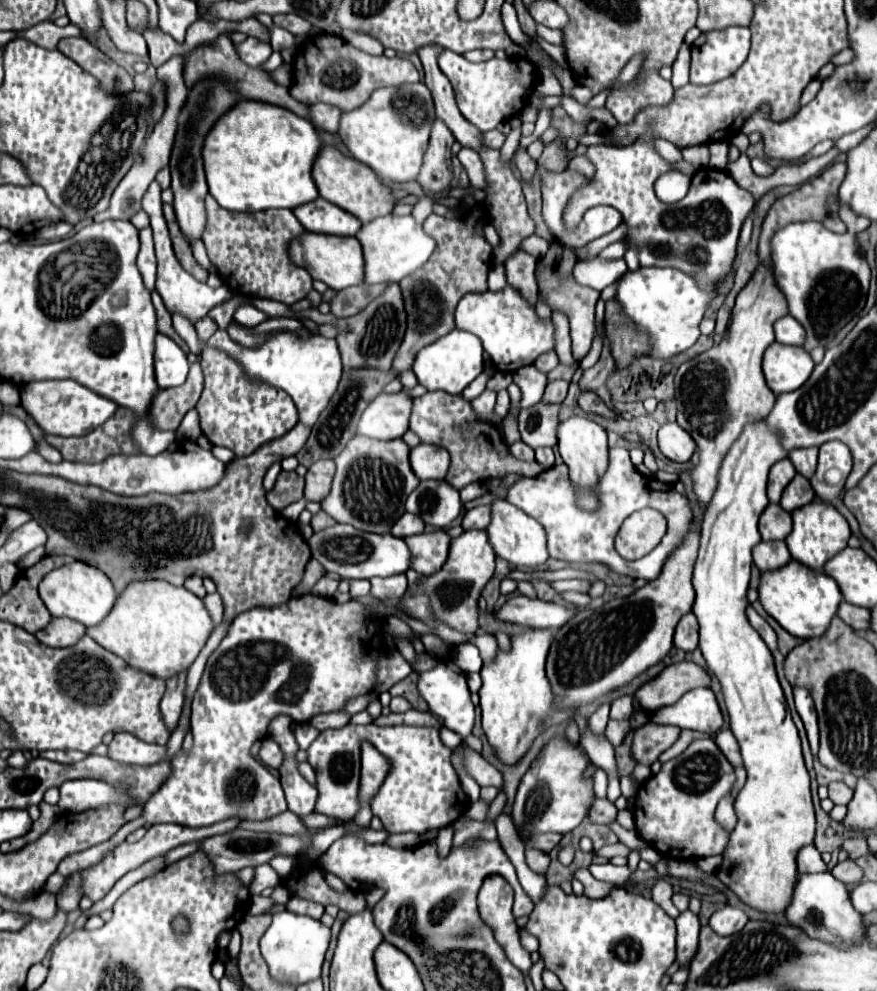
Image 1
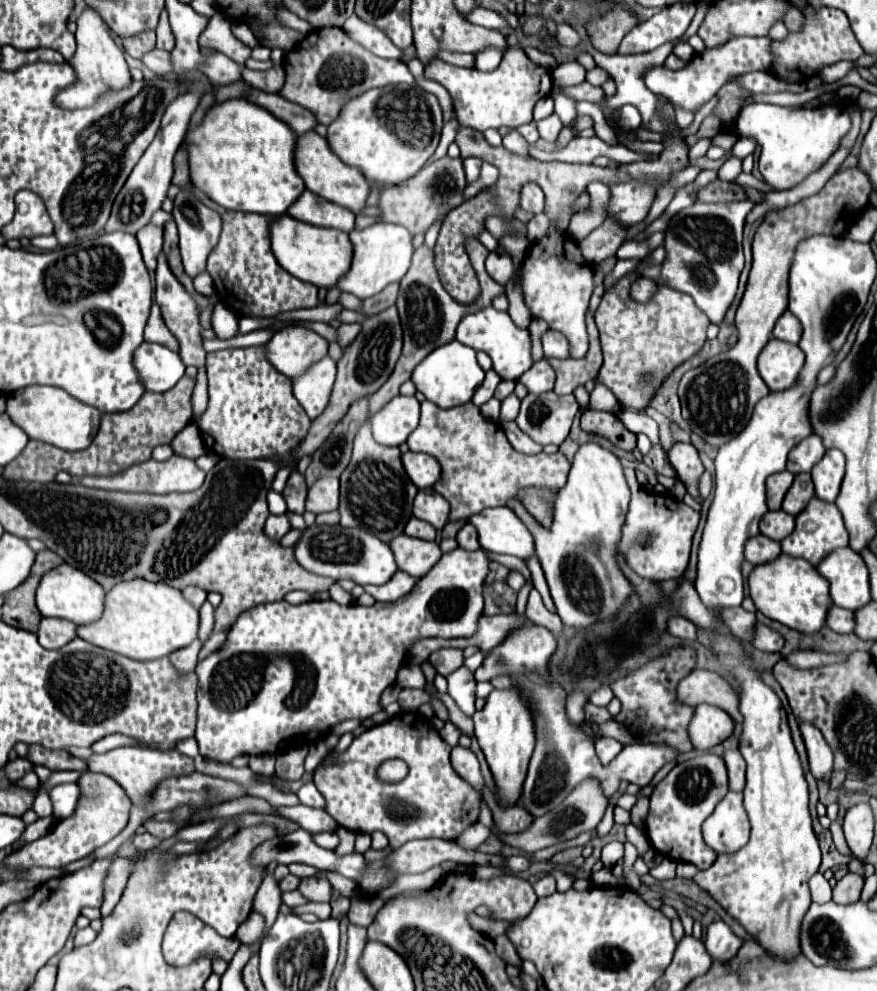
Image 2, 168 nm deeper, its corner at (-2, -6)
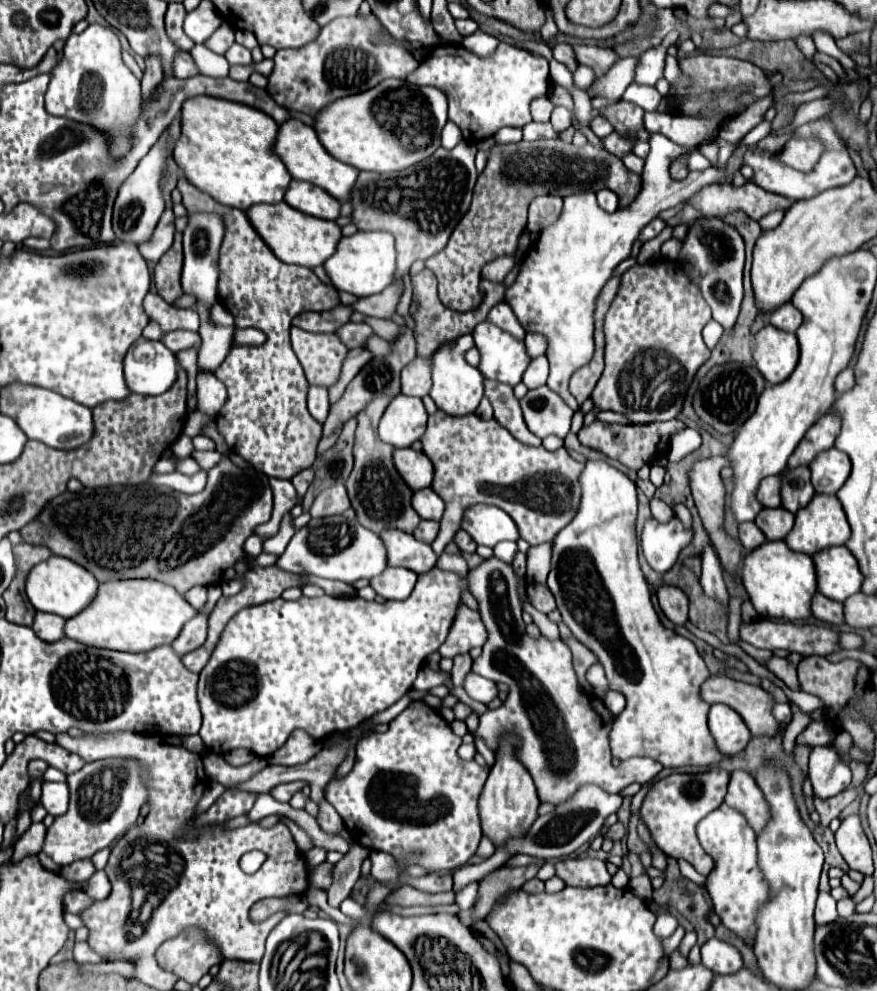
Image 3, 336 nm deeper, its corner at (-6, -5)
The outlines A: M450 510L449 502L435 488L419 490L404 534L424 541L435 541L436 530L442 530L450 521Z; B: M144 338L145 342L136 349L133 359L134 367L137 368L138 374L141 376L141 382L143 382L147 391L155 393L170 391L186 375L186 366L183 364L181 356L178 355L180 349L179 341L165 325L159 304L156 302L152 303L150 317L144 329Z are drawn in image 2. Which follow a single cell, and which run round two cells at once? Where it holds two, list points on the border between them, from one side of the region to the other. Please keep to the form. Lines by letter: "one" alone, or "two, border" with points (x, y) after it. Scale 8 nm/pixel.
A: two, border (412, 516), (414, 515), (428, 522), (436, 529)
B: two, border (145, 342), (154, 341), (164, 344), (177, 353)

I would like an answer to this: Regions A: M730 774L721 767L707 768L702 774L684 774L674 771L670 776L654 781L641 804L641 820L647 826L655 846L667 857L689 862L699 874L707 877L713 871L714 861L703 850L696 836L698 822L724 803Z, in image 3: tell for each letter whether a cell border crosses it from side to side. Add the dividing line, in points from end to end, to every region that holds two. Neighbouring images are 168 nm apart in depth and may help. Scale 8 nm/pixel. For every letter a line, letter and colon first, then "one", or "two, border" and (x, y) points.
A: one

